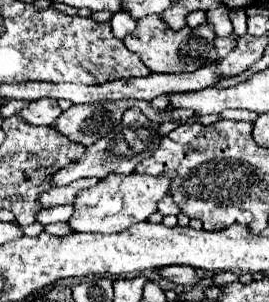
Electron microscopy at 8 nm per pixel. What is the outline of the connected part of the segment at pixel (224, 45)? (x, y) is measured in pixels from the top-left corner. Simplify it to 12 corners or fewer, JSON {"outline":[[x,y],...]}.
{"outline":[[235,33],[215,39],[217,55],[223,59],[235,47]]}

